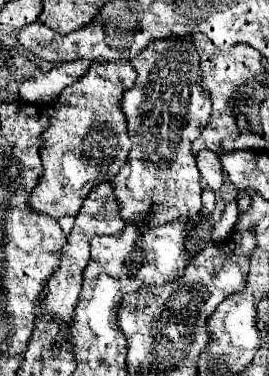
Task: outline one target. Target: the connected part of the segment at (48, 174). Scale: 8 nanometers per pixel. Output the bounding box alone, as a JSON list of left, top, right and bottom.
[29,61,135,219]

